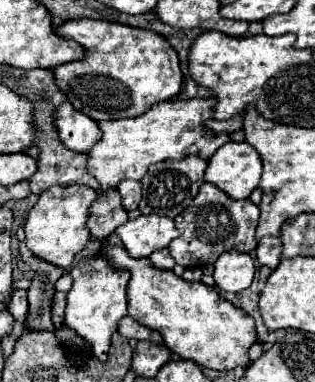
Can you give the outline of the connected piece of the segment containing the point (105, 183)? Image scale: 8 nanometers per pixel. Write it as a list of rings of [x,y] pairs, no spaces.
[[[175,99],[155,103],[147,113],[133,119],[99,121],[103,137],[87,153],[87,171],[99,181],[101,189],[113,189],[123,179],[143,179],[151,163],[163,159],[185,159],[187,155],[199,155],[209,159],[221,145],[229,141],[227,133],[215,133],[203,127],[203,121],[211,119],[215,99]]]

